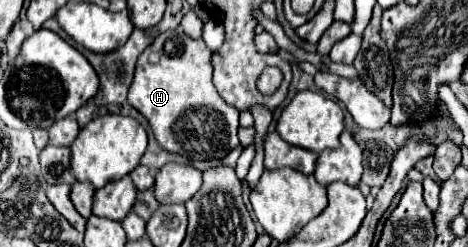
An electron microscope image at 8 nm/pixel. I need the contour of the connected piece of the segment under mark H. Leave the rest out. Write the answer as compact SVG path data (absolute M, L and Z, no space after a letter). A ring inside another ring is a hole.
M182 30L162 32L138 58L134 82L128 92L128 102L150 122L150 128L158 144L168 150L186 156L188 160L216 160L224 158L240 142L236 136L238 130L238 110L226 104L212 84L212 50L204 44L202 38L194 40ZM148 56L160 56L158 62L152 62Z

